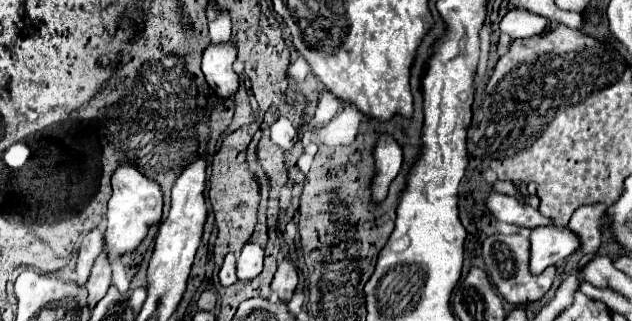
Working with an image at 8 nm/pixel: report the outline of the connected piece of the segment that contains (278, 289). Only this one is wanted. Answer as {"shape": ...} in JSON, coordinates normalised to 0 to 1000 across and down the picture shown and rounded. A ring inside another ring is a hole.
{"shape":[[[443,813],[440,819],[440,844],[434,857],[434,875],[430,875],[434,925],[440,925],[443,938],[459,938],[468,888],[472,888],[468,832],[462,819],[456,819],[456,813]]]}

